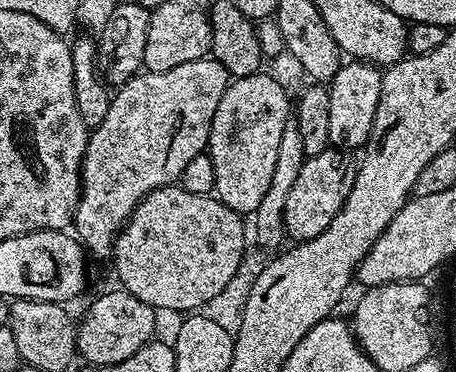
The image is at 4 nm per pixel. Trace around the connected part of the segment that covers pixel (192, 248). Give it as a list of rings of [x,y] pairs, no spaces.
[[[170,185],[151,192],[133,211],[132,217],[117,235],[111,263],[117,266],[120,286],[127,293],[139,297],[158,313],[181,311],[193,313],[204,303],[217,299],[229,287],[245,259],[246,220],[237,211],[227,209],[212,194],[191,193],[186,187]]]

